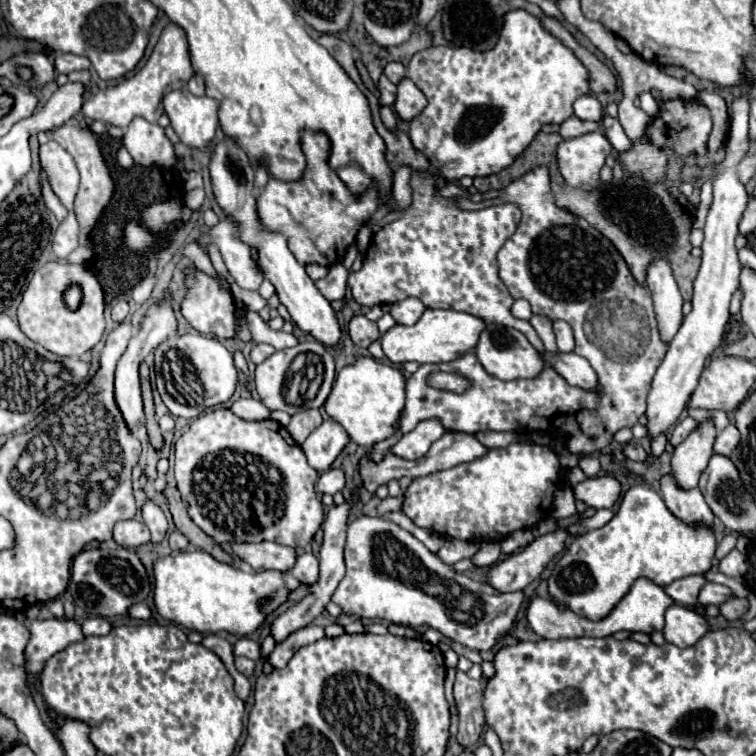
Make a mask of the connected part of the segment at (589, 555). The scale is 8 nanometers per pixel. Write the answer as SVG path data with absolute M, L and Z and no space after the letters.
M636 485L634 489L626 491L626 495L622 497L620 509L610 523L606 523L600 529L580 533L568 545L566 553L554 565L552 575L548 577L548 593L556 603L570 609L572 613L586 617L590 621L600 621L620 603L620 599L628 593L628 589L636 579L646 577L654 581L658 587L668 587L676 579L696 575L696 573L706 573L712 565L714 551L716 551L716 539L712 529L704 525L700 525L698 529L684 525L668 511L668 507L664 505L664 501L658 497L654 489L646 485Z

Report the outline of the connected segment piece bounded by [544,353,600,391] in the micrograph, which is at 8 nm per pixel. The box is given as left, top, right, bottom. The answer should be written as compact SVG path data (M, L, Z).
M546 353L544 361L550 363L570 385L586 391L600 391L598 375L584 357L576 353L560 353L560 355Z

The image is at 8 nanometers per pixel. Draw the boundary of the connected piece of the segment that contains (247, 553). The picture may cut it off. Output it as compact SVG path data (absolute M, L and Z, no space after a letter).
M260 541L260 543L242 543L236 547L236 553L240 559L244 559L254 571L260 569L274 569L274 571L290 571L296 563L296 549L286 547L272 541Z

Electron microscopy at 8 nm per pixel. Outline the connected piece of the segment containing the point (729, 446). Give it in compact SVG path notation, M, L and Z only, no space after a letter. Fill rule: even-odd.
M730 423L722 433L718 433L716 443L714 443L714 451L720 455L730 455L740 443L740 431L734 423Z

